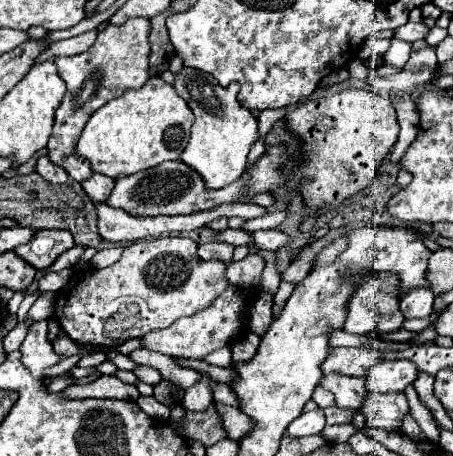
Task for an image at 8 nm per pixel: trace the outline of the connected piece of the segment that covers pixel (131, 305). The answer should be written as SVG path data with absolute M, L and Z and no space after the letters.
M153 238L127 246L121 260L109 268L75 276L59 292L57 312L61 314L55 316L71 340L115 348L129 338L141 338L147 332L171 326L183 316L193 316L227 286L225 264L199 260L197 244L191 238Z

